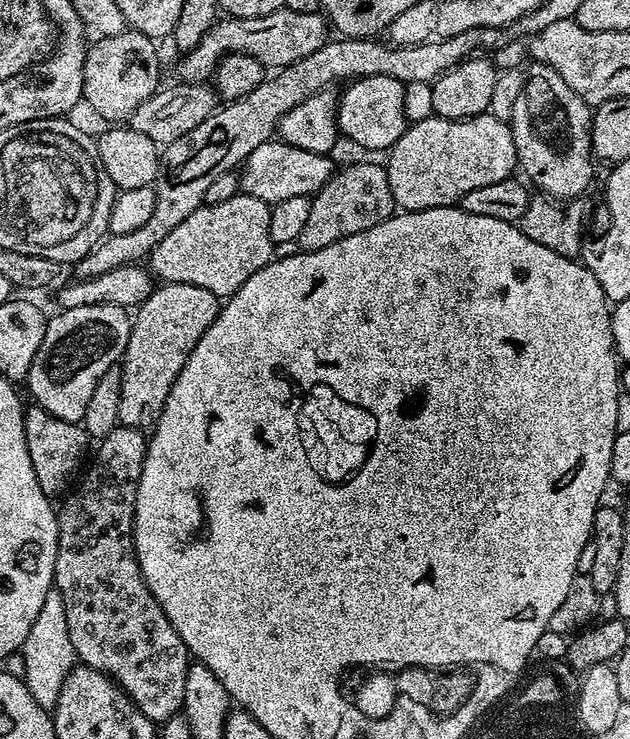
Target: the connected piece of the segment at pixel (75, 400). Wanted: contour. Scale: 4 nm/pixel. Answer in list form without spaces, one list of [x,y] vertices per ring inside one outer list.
[[[74,306],[64,308],[55,317],[49,319],[46,326],[46,334],[42,338],[42,346],[34,358],[34,366],[30,366],[30,374],[26,381],[26,387],[32,391],[32,396],[37,405],[45,408],[54,418],[62,418],[62,422],[80,424],[86,414],[86,406],[94,395],[94,389],[102,374],[106,370],[117,367],[124,359],[126,342],[130,342],[130,330],[132,329],[132,316],[125,309],[118,306]]]

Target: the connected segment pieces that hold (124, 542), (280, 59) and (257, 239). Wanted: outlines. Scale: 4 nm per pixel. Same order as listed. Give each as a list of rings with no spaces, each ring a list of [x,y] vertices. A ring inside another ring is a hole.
[[[117,426],[106,439],[99,441],[96,461],[87,465],[84,481],[82,476],[63,497],[64,505],[59,505],[56,513],[58,554],[54,588],[62,594],[62,602],[66,602],[66,626],[70,626],[70,642],[74,642],[77,661],[83,667],[105,672],[124,689],[146,718],[163,722],[184,707],[190,653],[162,606],[158,606],[154,594],[150,594],[136,557],[134,514],[148,441],[149,437],[141,429]]]
[[[282,7],[274,14],[262,14],[258,18],[220,18],[212,25],[206,38],[202,38],[202,42],[183,57],[179,79],[189,84],[207,81],[215,73],[216,63],[231,52],[253,56],[265,69],[279,70],[306,58],[306,54],[314,54],[314,50],[321,48],[329,36],[329,25],[320,12],[298,14]]]
[[[238,194],[234,198],[226,198],[226,202],[217,204],[201,204],[186,222],[174,226],[162,242],[152,252],[150,271],[157,281],[165,284],[189,284],[202,286],[202,290],[210,290],[210,294],[227,298],[235,294],[250,278],[250,274],[258,274],[262,266],[266,266],[274,258],[274,245],[270,238],[270,205],[262,202],[262,198],[250,198]]]

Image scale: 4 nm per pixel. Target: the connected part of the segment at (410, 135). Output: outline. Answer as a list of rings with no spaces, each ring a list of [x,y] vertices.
[[[433,114],[424,120],[409,123],[402,138],[394,142],[387,156],[390,194],[394,194],[397,209],[406,212],[421,212],[431,208],[451,208],[459,205],[460,199],[470,194],[470,190],[479,190],[481,186],[490,186],[494,182],[509,179],[518,168],[516,147],[509,121],[499,120],[491,114],[475,116],[473,120],[447,120]]]

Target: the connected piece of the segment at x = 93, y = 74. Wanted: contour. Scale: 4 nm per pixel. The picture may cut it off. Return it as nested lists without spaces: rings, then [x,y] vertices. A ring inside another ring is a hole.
[[[140,32],[101,36],[88,44],[84,59],[83,103],[89,104],[104,122],[124,122],[161,87],[160,52],[157,41]]]

